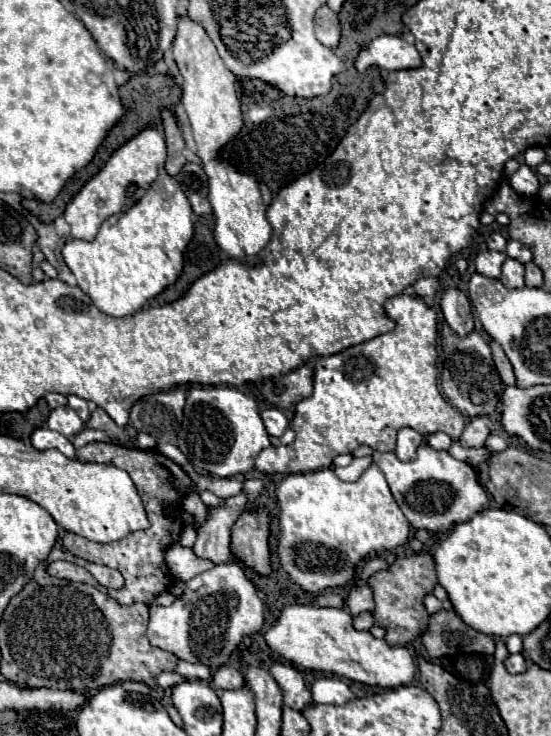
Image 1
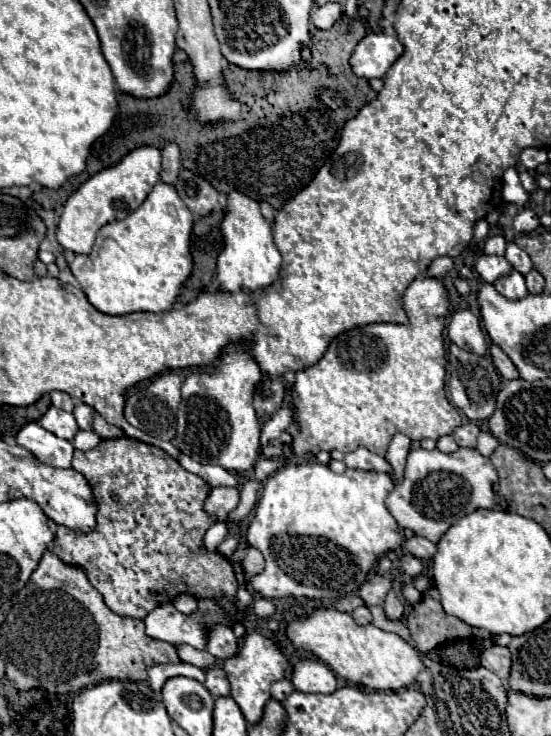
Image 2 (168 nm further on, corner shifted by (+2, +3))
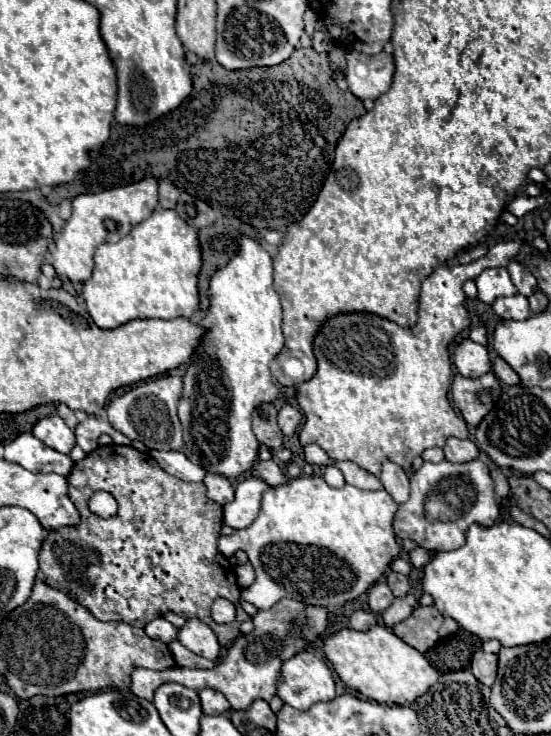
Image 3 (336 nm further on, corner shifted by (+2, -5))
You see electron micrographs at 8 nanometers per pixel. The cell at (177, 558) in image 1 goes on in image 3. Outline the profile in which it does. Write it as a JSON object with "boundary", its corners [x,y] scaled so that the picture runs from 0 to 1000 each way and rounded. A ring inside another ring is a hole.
{"boundary":[[[544,647],[519,652],[512,660],[490,663],[475,674],[475,693],[457,715],[428,720],[421,728],[399,728],[396,747],[407,755],[421,755],[428,747],[446,747],[450,761],[461,766],[465,788],[439,802],[439,815],[454,818],[468,829],[486,829],[512,813],[530,813],[566,823],[613,823],[646,815],[661,807],[726,753],[711,720],[711,704],[722,685],[701,666],[653,666],[639,658],[603,663],[584,647]]]}

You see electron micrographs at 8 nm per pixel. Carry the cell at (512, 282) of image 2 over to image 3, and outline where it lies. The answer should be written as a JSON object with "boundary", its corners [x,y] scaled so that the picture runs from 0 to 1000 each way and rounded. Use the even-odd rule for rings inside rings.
{"boundary":[[[944,399],[907,402],[907,408],[897,408],[893,421],[915,435],[955,435],[962,429],[958,405]]]}

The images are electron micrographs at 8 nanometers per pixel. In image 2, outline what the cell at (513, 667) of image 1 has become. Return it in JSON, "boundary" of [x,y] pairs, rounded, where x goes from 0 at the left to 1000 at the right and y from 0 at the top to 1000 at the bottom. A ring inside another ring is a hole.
{"boundary":[[[897,875],[871,889],[871,902],[878,908],[886,908],[889,913],[897,913],[900,918],[907,918],[911,924],[918,924],[922,913],[926,913],[926,902],[929,902],[926,886],[922,886],[922,880]]]}

